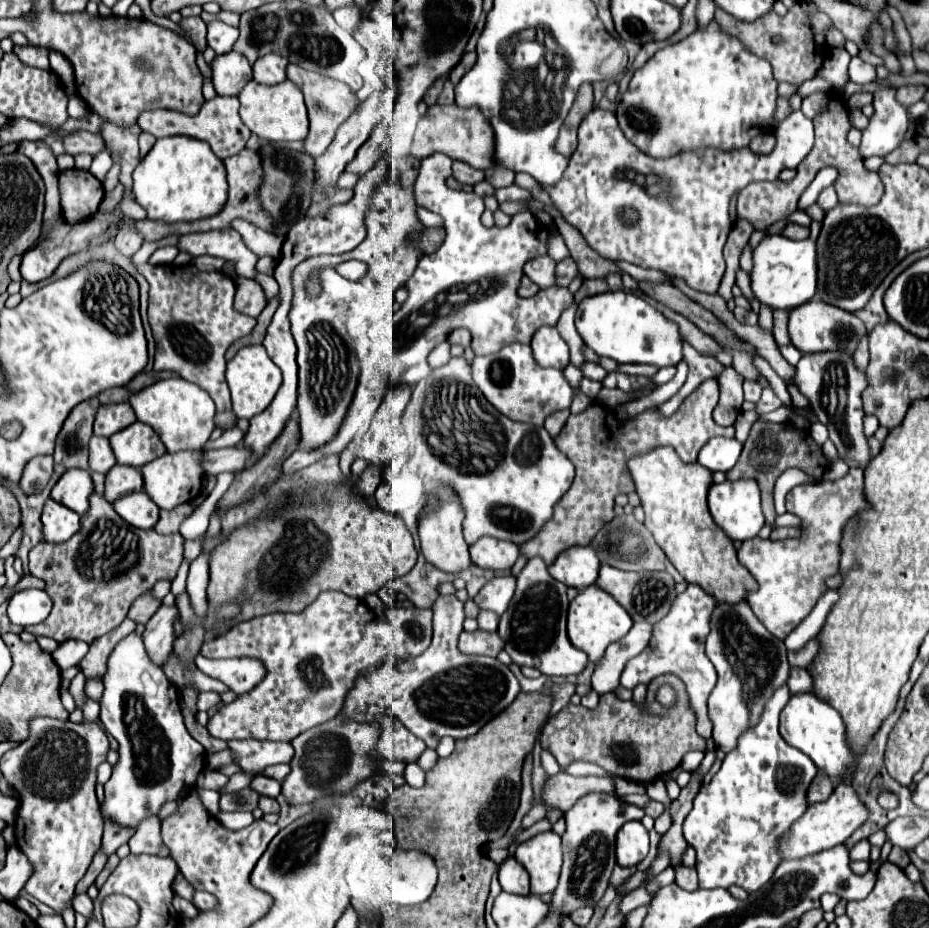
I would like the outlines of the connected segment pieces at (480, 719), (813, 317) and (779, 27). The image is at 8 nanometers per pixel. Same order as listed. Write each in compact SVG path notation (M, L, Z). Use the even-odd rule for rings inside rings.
M455 594L451 596L439 596L433 604L433 642L431 646L415 658L407 660L395 660L391 666L381 664L379 668L363 672L355 686L347 692L345 704L339 712L339 716L355 722L373 722L377 708L385 714L391 714L403 722L403 726L413 732L417 738L421 738L429 748L437 748L439 740L443 736L453 738L469 738L477 734L491 718L495 718L499 712L503 712L521 692L519 680L513 676L509 666L501 664L497 658L487 656L465 656L457 648L458 638L463 629L465 612L463 602L457 600Z
M811 300L811 302L803 304L803 308L793 308L789 312L789 336L791 336L791 342L795 344L795 348L799 348L801 352L807 352L807 354L843 350L845 354L853 356L861 338L867 336L867 328L865 328L863 320L859 320L855 314L835 308L831 304L823 304L821 300Z
M795 4L785 16L777 16L777 14L769 12L755 22L743 22L743 20L731 18L721 8L717 8L715 22L719 24L721 32L725 32L731 38L737 38L755 56L765 58L767 62L771 62L773 76L775 76L777 82L789 82L789 84L801 86L803 80L815 78L815 74L819 72L819 68L823 66L823 62L829 54L825 34L833 26L831 18L823 12L815 12L815 16L811 18L809 14L803 12L803 8L799 4ZM773 38L781 38L781 42L775 44Z

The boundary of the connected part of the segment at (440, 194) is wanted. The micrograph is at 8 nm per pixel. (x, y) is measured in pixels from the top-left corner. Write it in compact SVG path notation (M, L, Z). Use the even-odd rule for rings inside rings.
M441 152L429 154L421 160L419 176L413 186L417 206L443 218L447 238L439 250L419 260L415 274L405 284L409 298L395 314L393 384L417 384L427 378L431 374L427 364L429 352L457 328L471 332L473 352L477 356L495 354L511 342L529 344L537 328L555 326L561 312L573 302L570 290L558 286L539 290L533 298L521 298L517 294L525 262L547 254L549 234L545 228L535 228L533 216L513 216L507 228L485 228L481 224L485 210L483 198L447 186L452 164L453 160Z

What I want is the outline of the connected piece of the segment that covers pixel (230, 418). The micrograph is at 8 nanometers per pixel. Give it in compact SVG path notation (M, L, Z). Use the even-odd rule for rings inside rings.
M229 410L229 412L217 412L215 414L215 426L217 428L231 428L231 426L235 426L237 424L237 418L235 418L235 414L233 414L233 410Z

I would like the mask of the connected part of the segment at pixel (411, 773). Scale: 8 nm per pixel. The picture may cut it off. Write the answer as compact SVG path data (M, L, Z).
M407 764L405 768L405 782L413 788L421 788L425 784L425 772L417 764Z

